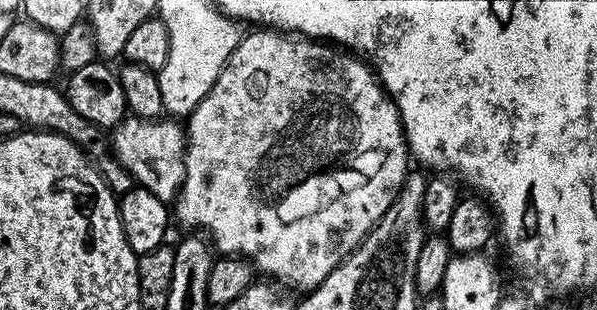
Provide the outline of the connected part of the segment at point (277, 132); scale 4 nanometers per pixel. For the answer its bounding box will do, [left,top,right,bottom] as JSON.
[175,27,411,291]

